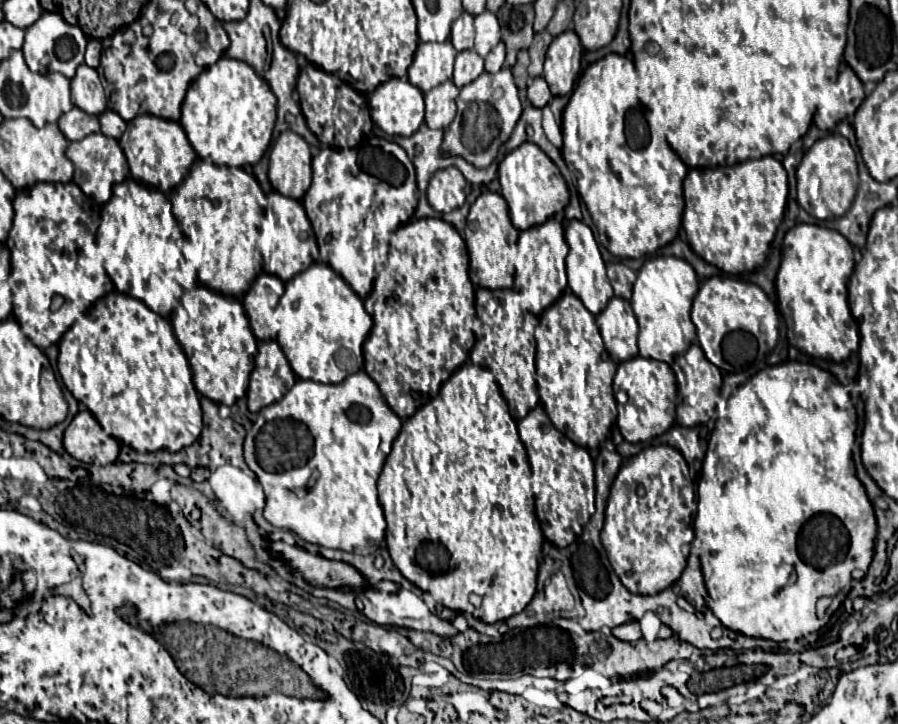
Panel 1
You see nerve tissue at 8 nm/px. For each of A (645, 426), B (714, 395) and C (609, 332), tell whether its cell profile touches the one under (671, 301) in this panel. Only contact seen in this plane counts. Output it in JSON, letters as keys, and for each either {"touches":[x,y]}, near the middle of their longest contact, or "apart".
{"A":{"touches":[654,359]},"B":{"touches":[680,354]},"C":{"touches":[637,326]}}

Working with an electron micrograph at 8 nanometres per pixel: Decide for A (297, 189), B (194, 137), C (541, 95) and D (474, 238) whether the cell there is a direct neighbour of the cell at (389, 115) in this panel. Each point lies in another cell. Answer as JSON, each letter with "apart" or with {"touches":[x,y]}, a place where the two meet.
{"A":"apart","B":"apart","C":"apart","D":"apart"}

